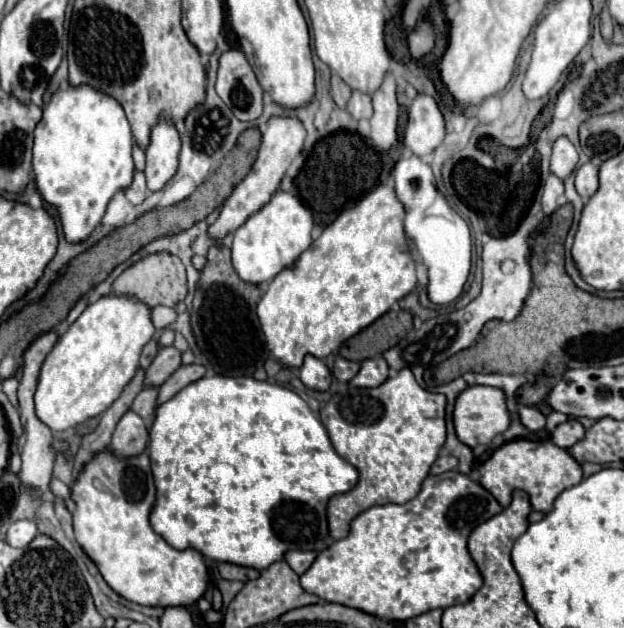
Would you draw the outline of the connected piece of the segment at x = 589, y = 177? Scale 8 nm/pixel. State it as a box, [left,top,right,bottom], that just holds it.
[575,162,599,200]

